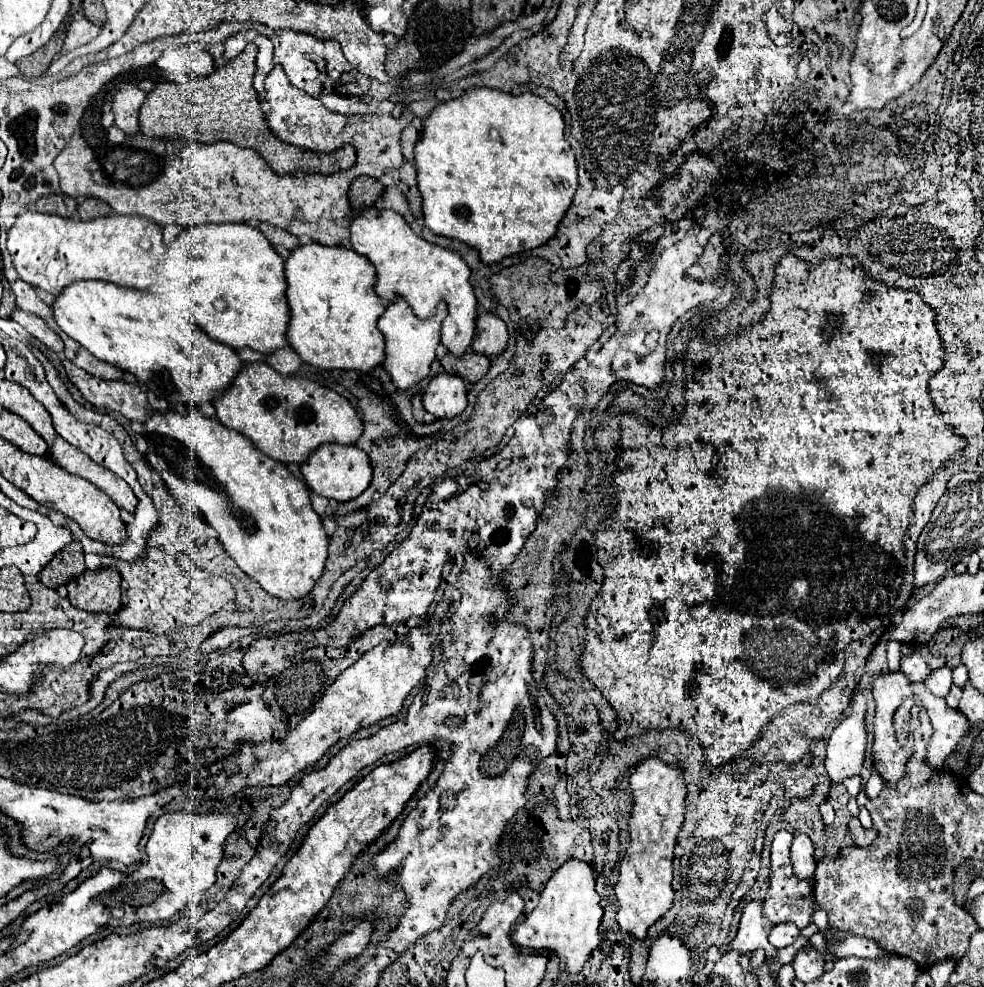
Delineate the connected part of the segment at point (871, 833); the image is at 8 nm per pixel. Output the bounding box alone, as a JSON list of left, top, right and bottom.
[849,818,877,844]

